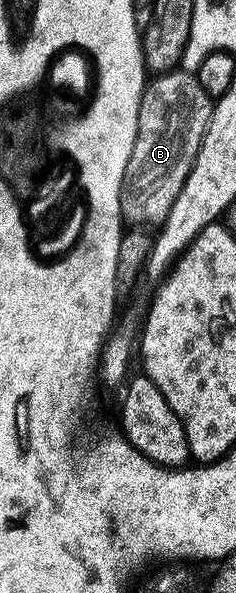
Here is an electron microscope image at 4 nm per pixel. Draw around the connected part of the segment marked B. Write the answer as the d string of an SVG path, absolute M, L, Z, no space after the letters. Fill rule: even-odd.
M175 72L155 77L147 85L142 97L136 146L132 148L132 160L128 160L128 172L124 176L122 185L122 221L127 227L161 227L172 212L172 204L176 204L176 196L180 196L196 164L196 156L200 156L200 148L204 144L204 136L210 127L216 102L201 87L198 77L193 73L182 73Z

